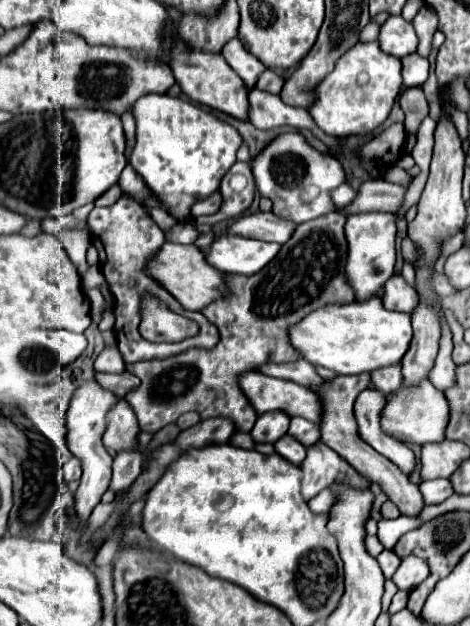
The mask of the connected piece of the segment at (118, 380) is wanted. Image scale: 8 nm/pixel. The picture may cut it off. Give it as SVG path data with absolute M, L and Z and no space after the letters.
M98 372L96 380L104 388L114 390L116 396L120 396L120 398L124 398L130 390L138 388L138 384L140 384L140 380L136 376L132 376L130 372L122 372L122 374L102 374L102 372Z

